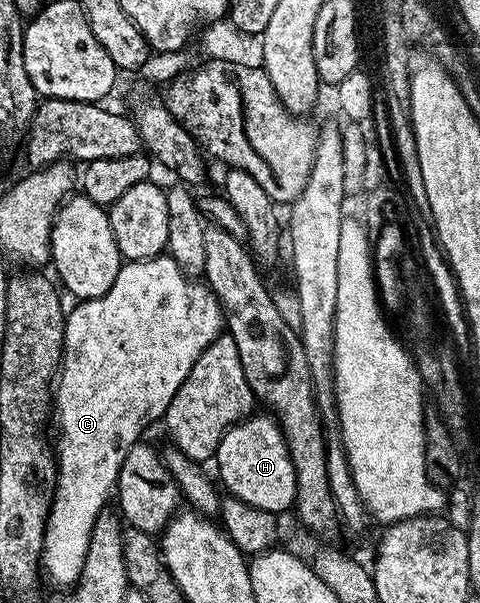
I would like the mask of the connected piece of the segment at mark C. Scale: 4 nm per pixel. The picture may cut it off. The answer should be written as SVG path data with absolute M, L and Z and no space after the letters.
M163 254L161 256L154 256L151 260L131 260L129 262L123 263L121 270L116 274L116 282L112 282L110 289L104 293L100 298L95 300L84 300L75 303L75 308L72 307L66 313L66 329L64 330L64 346L62 347L62 367L56 377L56 424L58 420L58 440L56 436L56 459L58 462L58 484L54 488L54 501L50 504L50 516L46 519L46 537L44 538L44 546L42 547L42 568L55 580L58 584L66 584L65 586L73 586L78 582L78 576L82 572L82 567L84 566L84 558L88 554L88 546L90 545L90 539L92 538L92 530L96 526L99 516L103 515L106 503L111 503L112 493L118 487L118 475L120 474L120 466L124 466L124 458L128 454L128 450L132 445L139 443L143 439L142 431L149 426L153 420L161 421L165 417L168 406L172 402L172 398L176 394L176 390L180 390L180 386L188 378L188 374L192 370L192 366L196 366L196 358L200 358L200 354L204 354L204 350L208 350L208 346L211 342L224 332L224 317L222 315L222 304L216 298L216 294L210 288L210 285L203 282L198 278L191 278L182 271L182 268L169 254Z

